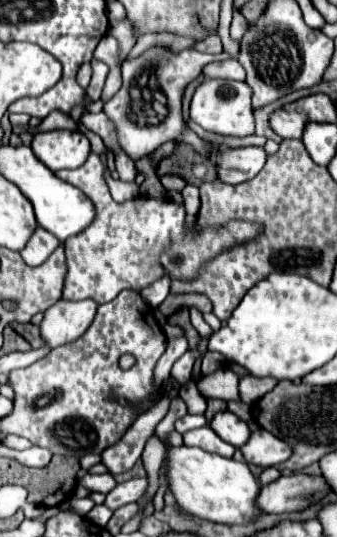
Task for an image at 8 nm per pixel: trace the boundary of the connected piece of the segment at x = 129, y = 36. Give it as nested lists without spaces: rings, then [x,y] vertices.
[[[123,19],[119,23],[111,23],[111,33],[119,43],[119,63],[125,61],[125,57],[129,55],[135,39],[133,39],[133,27],[129,23],[129,19]]]

